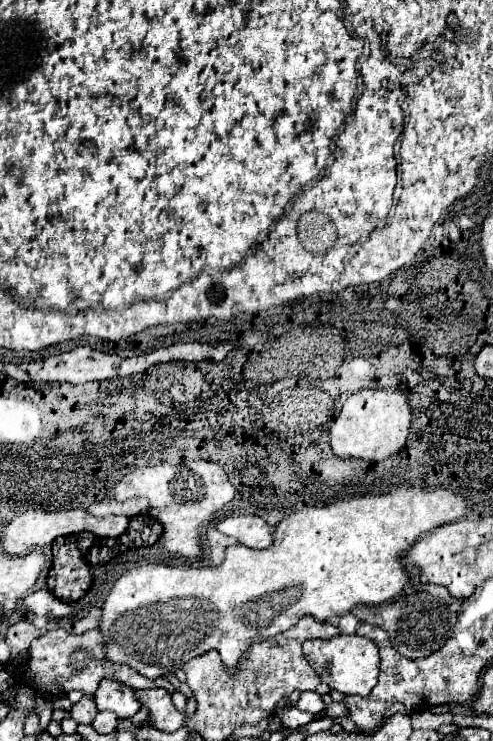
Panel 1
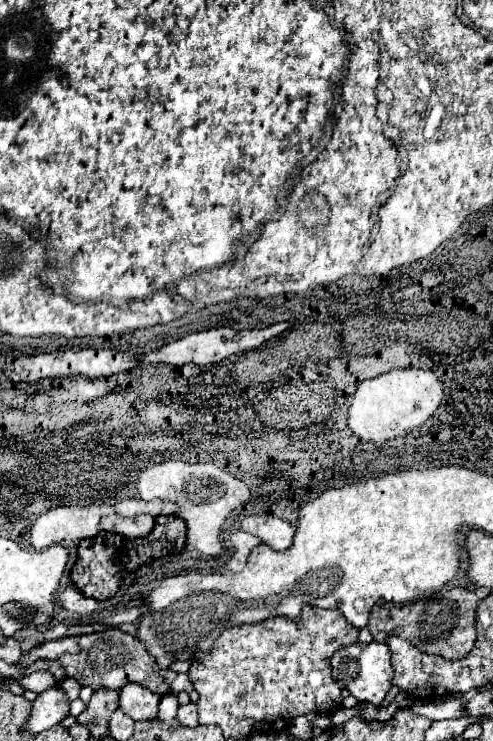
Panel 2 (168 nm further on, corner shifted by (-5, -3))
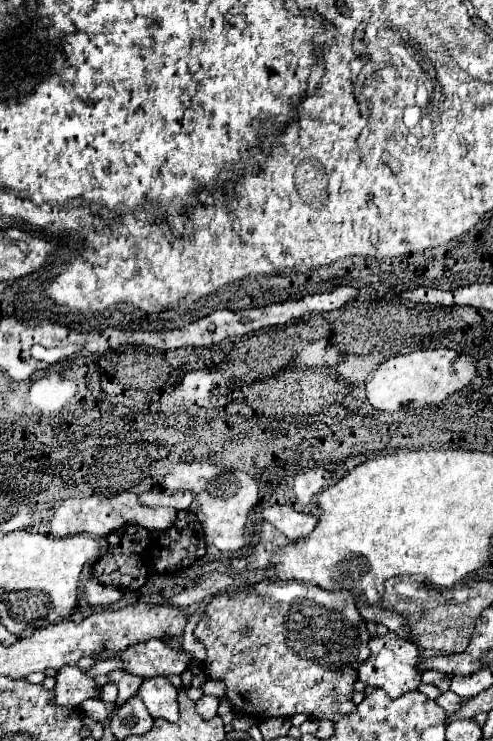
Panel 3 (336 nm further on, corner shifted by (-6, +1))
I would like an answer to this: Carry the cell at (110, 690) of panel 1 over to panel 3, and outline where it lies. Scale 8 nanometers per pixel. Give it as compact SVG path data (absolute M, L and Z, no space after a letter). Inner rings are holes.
M164 676L148 678L138 690L138 696L146 704L152 718L164 718L168 722L178 720L178 688Z

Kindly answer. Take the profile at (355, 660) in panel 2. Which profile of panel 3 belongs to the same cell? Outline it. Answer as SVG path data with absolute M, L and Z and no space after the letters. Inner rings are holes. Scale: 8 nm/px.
M388 632L384 638L374 636L370 640L370 658L360 666L358 678L366 686L376 686L376 688L386 690L390 698L398 698L406 692L416 690L422 684L422 672L418 672L420 660L422 656L414 642L398 638L394 632Z

